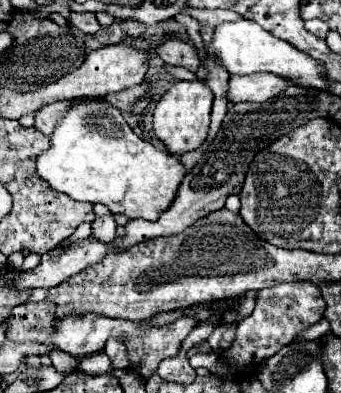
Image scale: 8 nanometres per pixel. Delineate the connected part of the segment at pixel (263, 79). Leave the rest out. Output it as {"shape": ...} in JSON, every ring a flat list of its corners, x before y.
{"shape":[[253,73,247,77,231,77,229,79,229,101,267,101,277,97,291,85,291,79,273,73]]}

